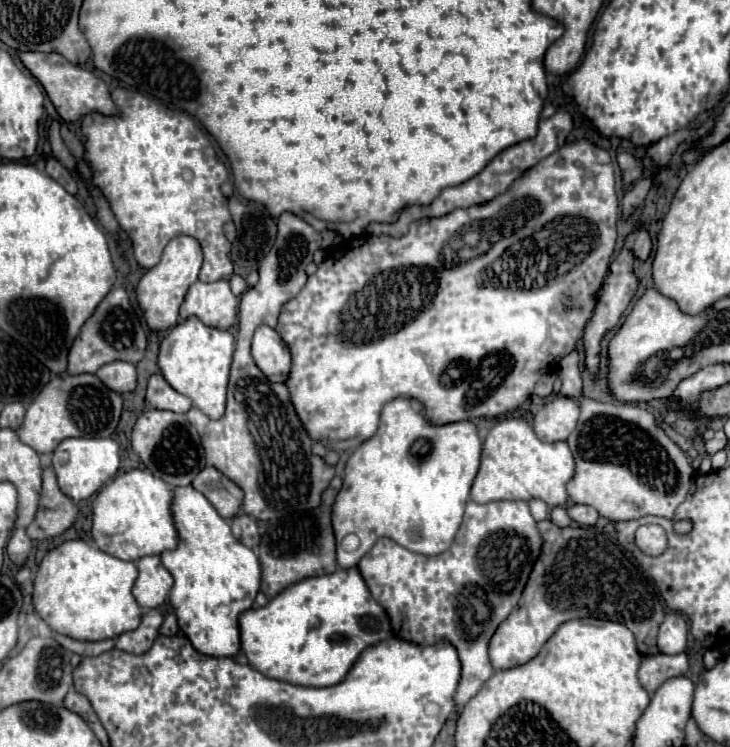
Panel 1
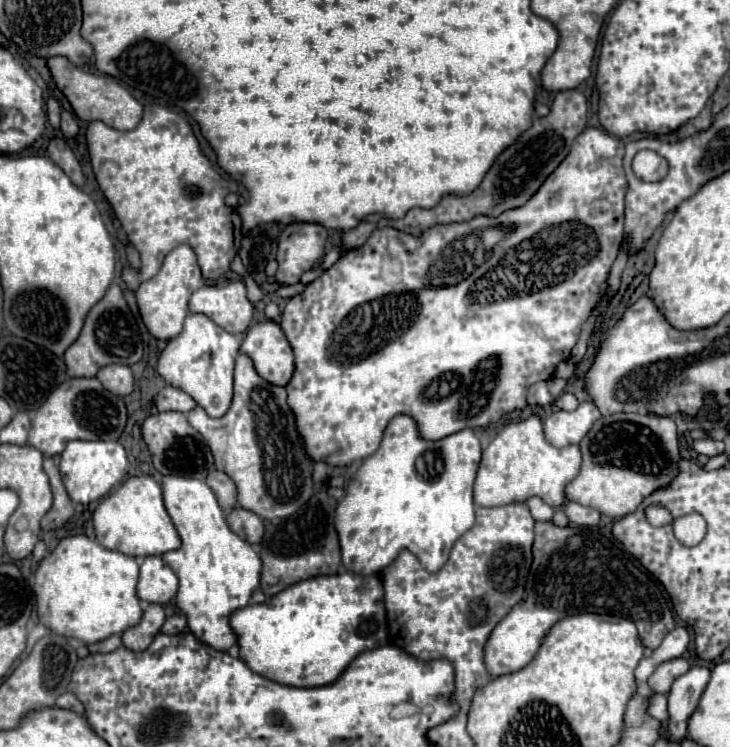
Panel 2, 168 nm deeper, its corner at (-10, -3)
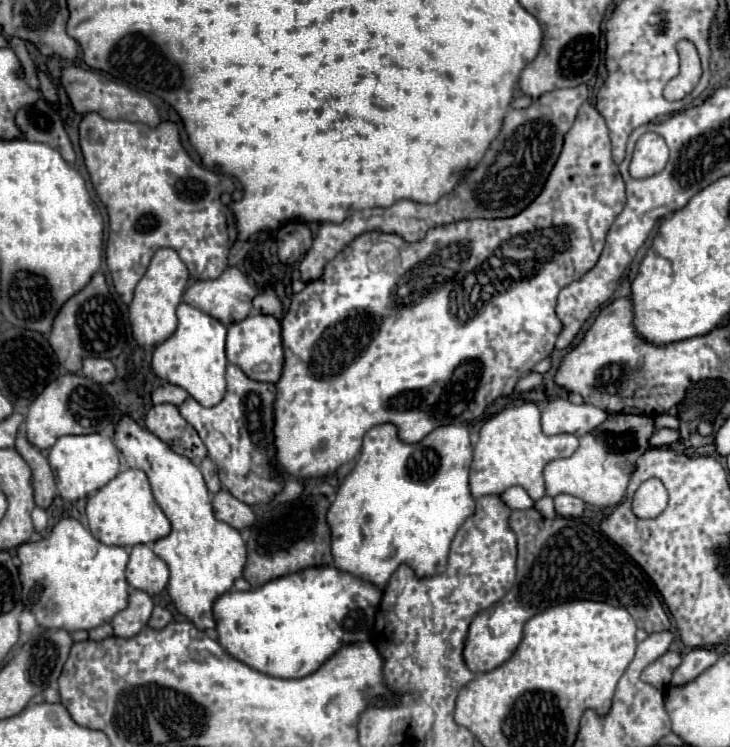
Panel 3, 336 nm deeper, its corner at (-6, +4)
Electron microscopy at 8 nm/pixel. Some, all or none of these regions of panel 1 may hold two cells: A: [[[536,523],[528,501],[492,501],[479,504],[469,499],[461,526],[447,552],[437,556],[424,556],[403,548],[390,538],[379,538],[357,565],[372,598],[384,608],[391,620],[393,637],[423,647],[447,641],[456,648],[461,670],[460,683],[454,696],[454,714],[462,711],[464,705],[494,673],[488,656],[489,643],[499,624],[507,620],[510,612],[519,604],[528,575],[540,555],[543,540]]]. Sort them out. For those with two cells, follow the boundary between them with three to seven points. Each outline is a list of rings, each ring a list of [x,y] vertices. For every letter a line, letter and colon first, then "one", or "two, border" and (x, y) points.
A: one

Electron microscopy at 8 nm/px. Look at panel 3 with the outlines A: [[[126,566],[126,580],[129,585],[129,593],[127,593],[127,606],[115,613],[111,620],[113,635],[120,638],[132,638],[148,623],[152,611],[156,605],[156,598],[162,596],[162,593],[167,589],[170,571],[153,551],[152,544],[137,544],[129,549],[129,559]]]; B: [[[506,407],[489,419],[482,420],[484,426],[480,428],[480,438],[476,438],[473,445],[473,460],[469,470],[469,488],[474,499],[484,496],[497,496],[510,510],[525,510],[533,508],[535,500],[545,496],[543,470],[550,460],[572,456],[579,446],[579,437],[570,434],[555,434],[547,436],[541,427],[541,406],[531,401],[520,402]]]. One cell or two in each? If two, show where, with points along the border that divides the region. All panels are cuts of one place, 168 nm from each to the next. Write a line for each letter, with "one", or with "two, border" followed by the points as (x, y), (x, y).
A: two, border (130, 588), (142, 589), (154, 599)
B: two, border (498, 494), (510, 486), (520, 486), (534, 500)

